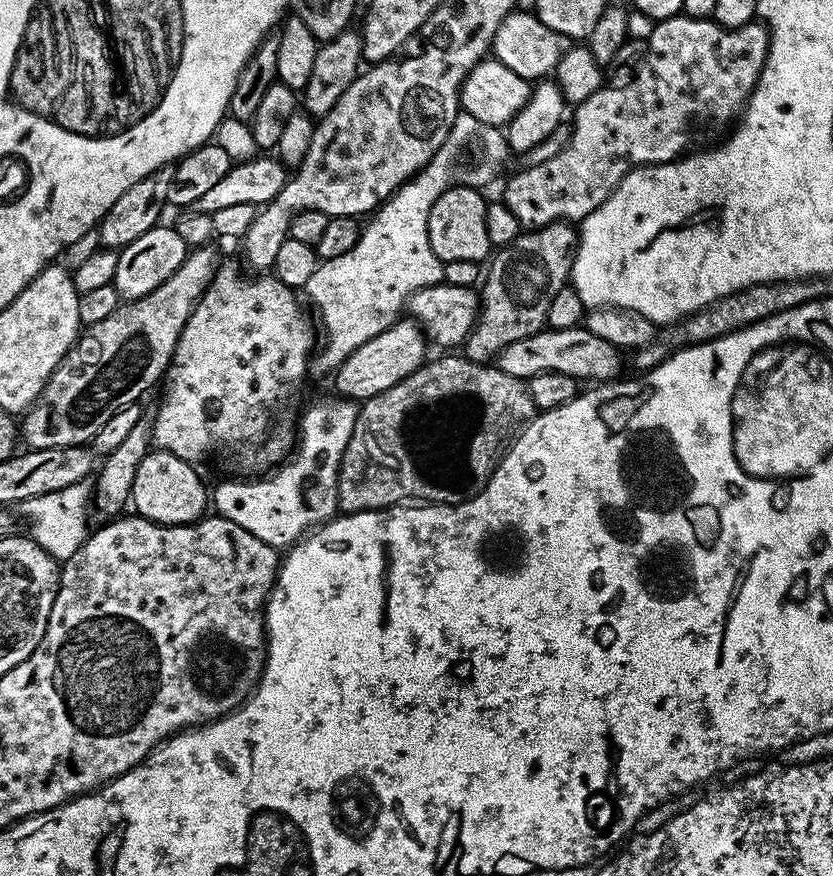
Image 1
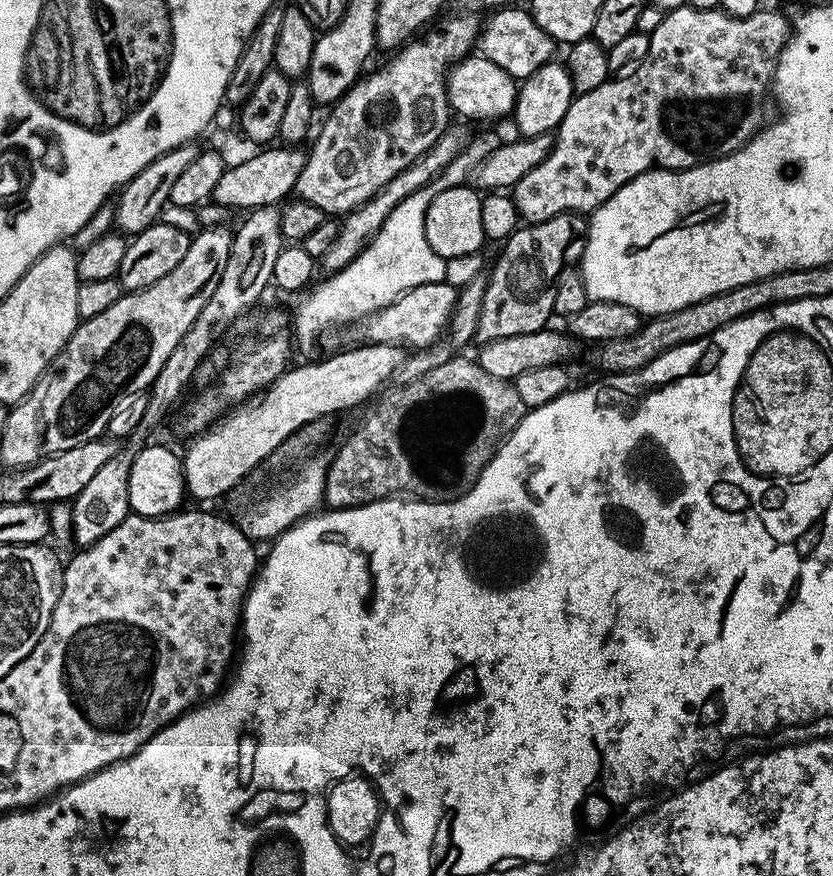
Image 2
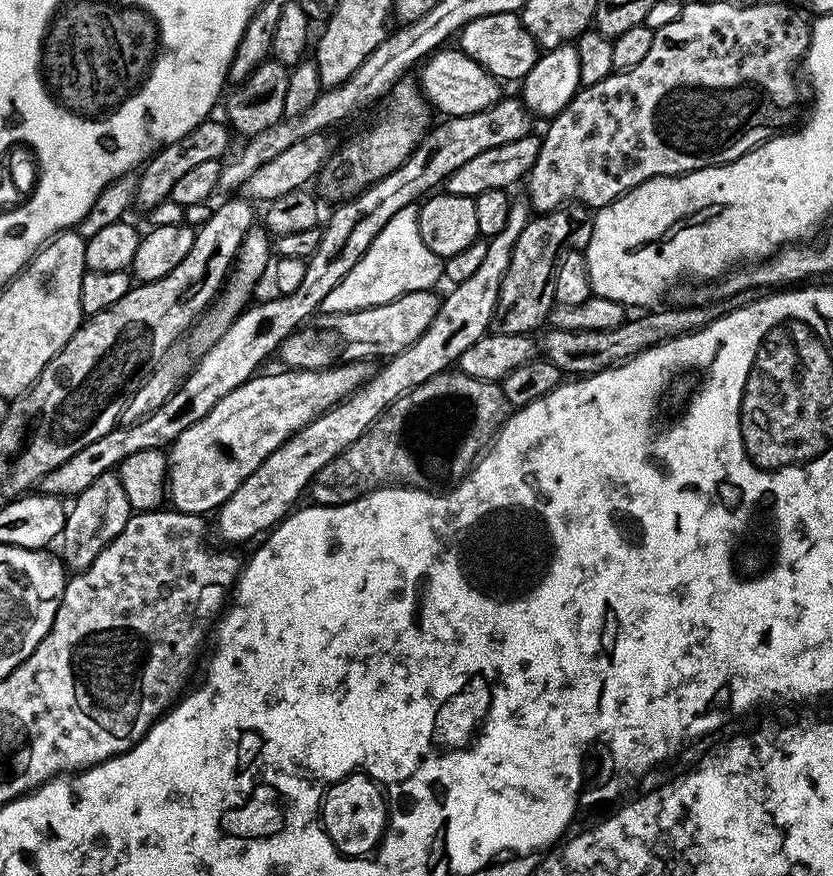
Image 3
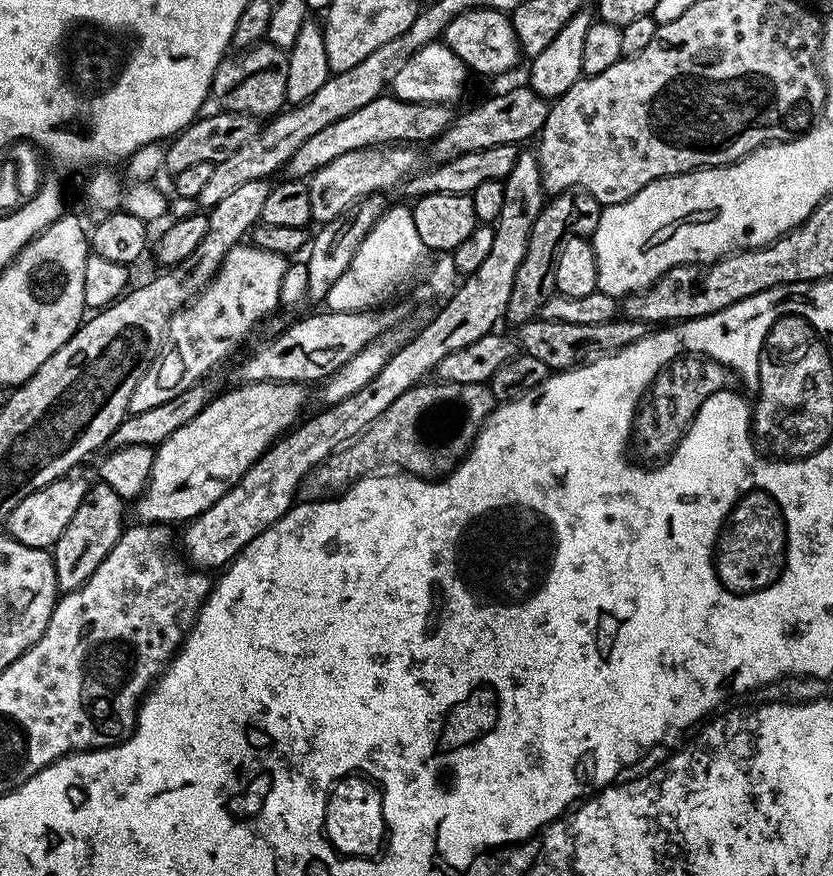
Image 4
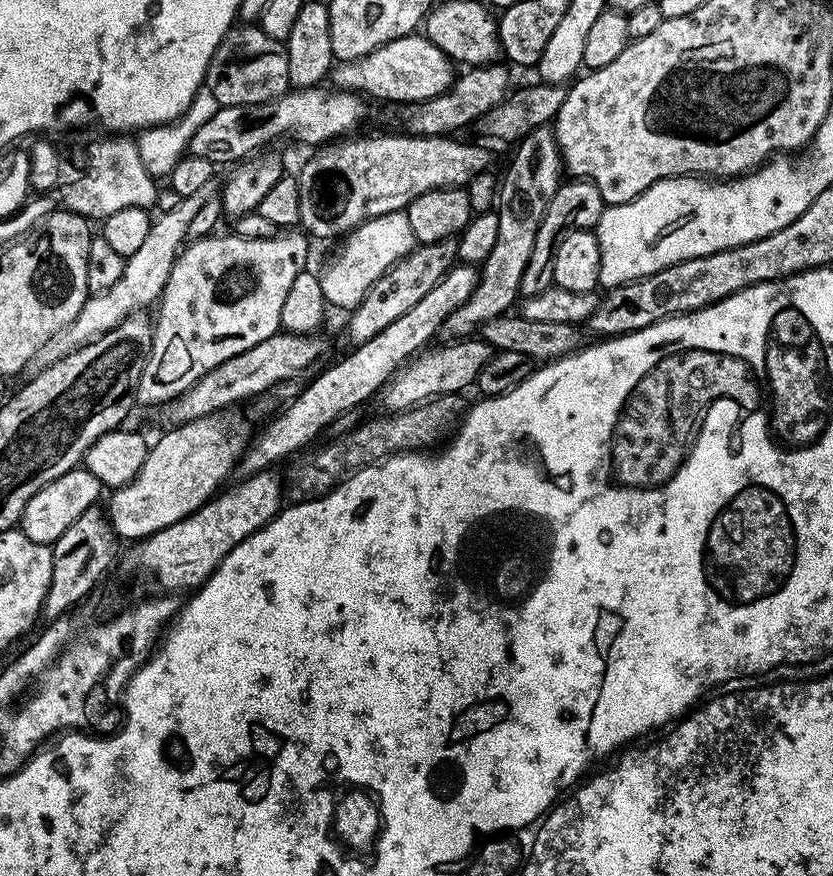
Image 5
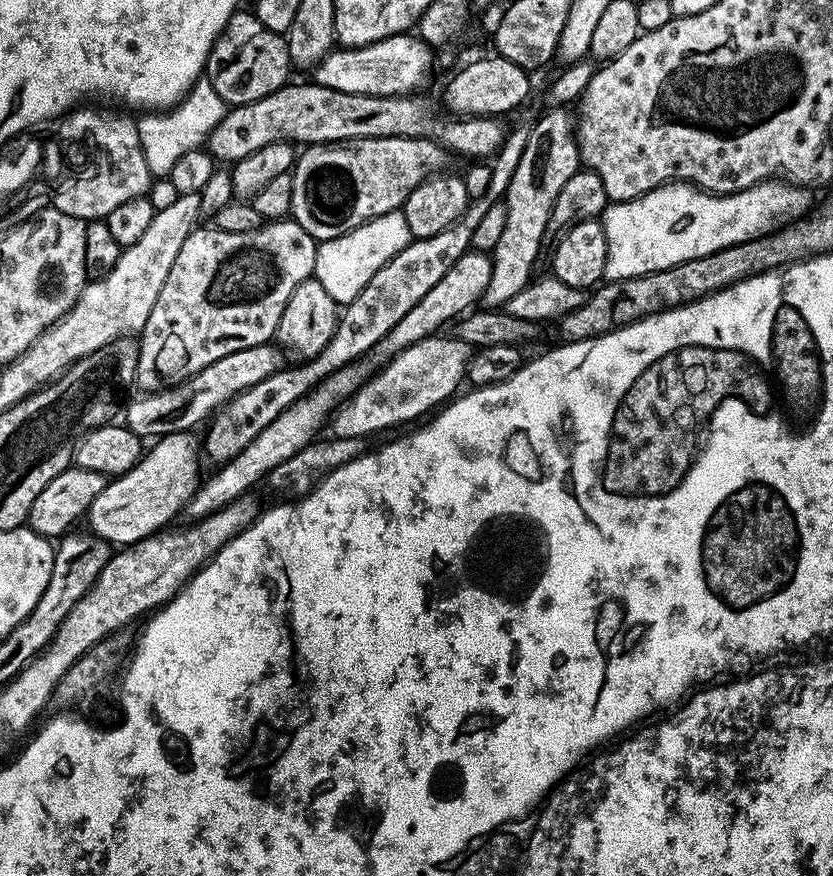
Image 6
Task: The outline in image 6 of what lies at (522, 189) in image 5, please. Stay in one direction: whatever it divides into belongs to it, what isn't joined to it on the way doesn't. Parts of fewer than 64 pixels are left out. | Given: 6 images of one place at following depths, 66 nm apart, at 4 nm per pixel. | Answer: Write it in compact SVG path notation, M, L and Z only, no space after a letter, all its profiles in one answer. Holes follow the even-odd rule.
M560 106L548 111L552 112L545 111L530 130L521 161L502 199L506 206L506 227L490 253L492 273L482 299L483 307L488 310L507 305L508 300L533 279L532 267L540 256L540 247L546 243L546 226L550 222L554 202L558 194L562 194L562 186L566 186L566 182L570 182L570 178L574 178L574 174L582 168L573 117L568 117Z

